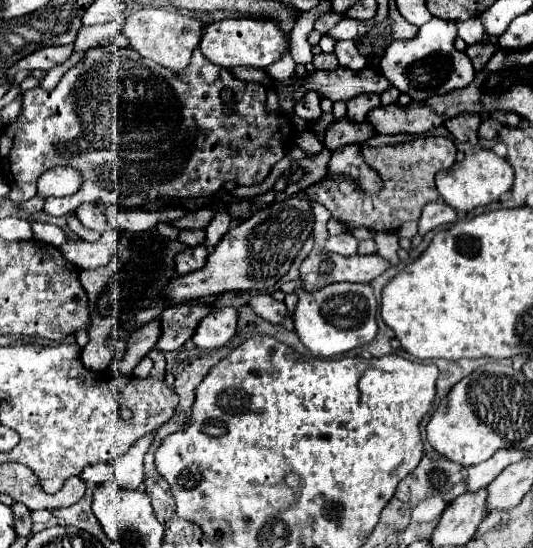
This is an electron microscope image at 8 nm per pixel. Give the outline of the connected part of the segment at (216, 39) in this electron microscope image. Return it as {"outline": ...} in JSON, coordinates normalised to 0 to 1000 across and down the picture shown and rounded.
{"outline":[[[418,35],[418,38],[400,38],[377,71],[377,93],[381,100],[415,122],[441,122],[441,119],[478,119],[478,122],[497,122],[512,119],[531,104],[546,86],[542,86],[542,64],[531,60],[512,35]]]}

